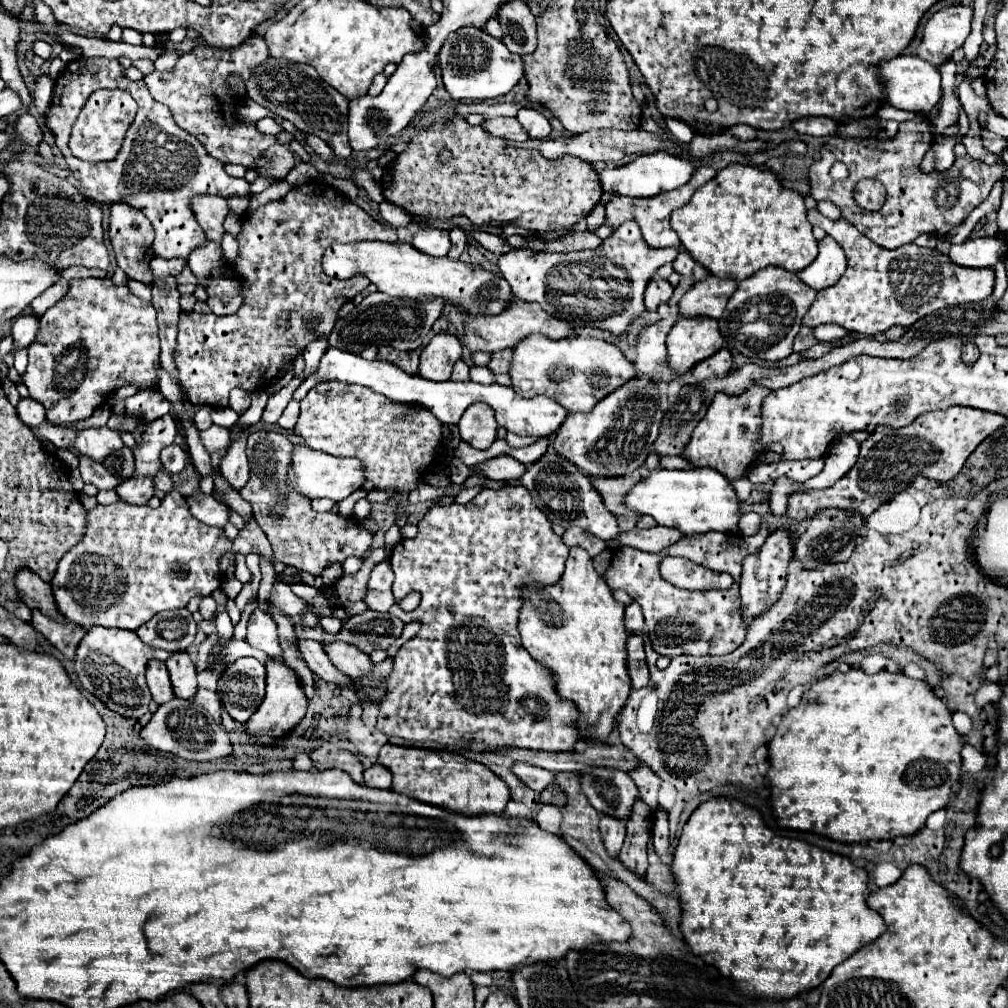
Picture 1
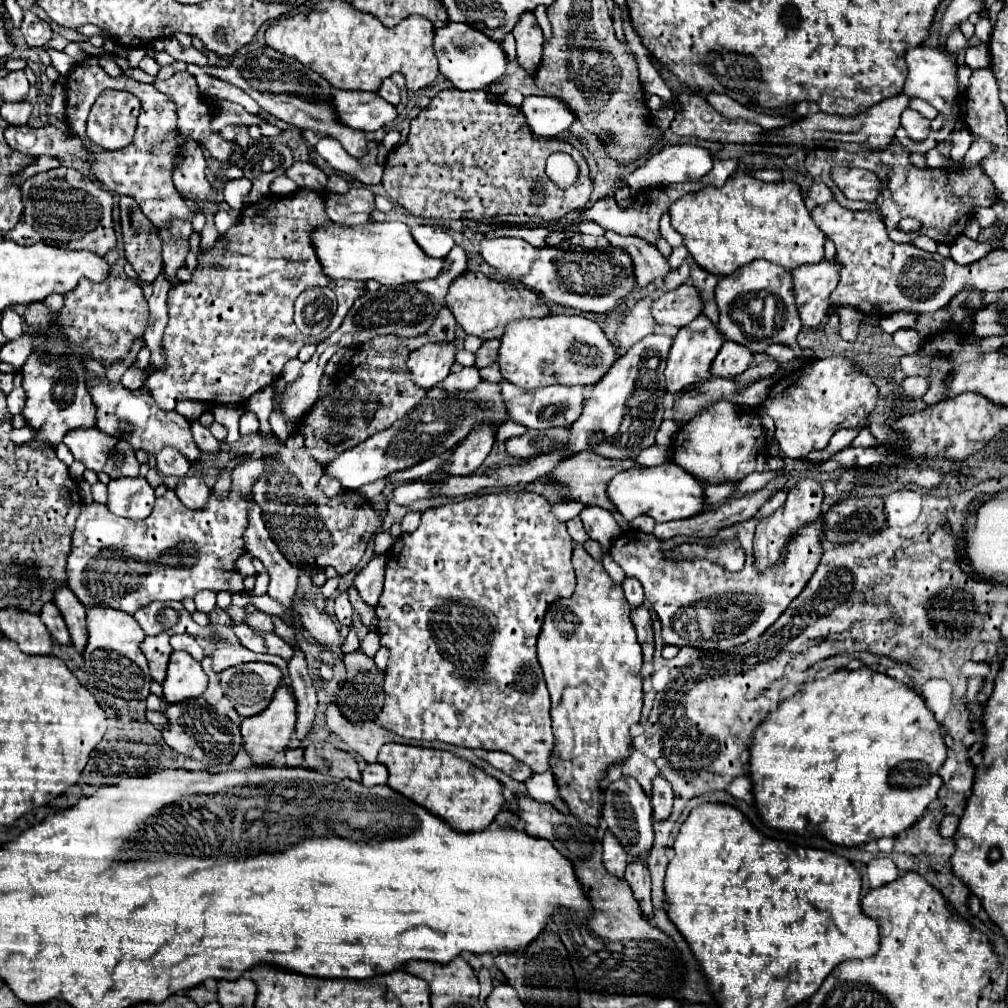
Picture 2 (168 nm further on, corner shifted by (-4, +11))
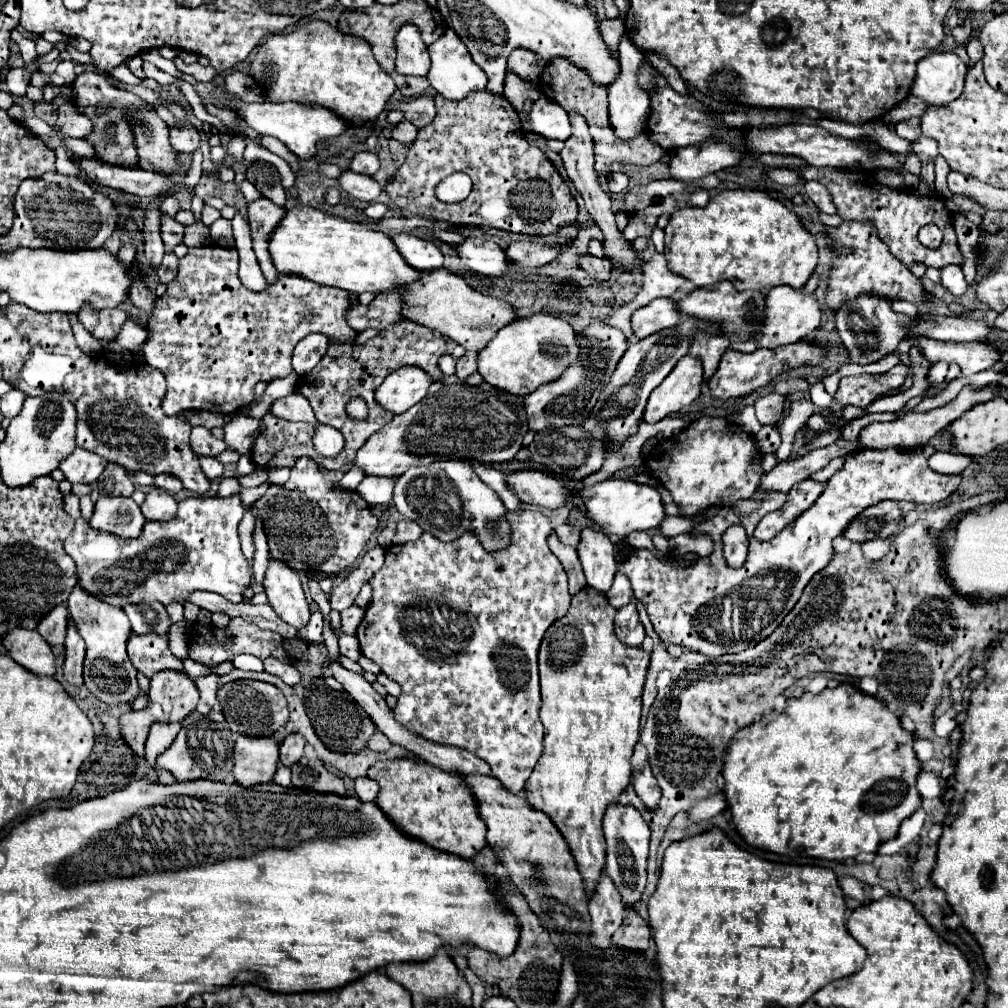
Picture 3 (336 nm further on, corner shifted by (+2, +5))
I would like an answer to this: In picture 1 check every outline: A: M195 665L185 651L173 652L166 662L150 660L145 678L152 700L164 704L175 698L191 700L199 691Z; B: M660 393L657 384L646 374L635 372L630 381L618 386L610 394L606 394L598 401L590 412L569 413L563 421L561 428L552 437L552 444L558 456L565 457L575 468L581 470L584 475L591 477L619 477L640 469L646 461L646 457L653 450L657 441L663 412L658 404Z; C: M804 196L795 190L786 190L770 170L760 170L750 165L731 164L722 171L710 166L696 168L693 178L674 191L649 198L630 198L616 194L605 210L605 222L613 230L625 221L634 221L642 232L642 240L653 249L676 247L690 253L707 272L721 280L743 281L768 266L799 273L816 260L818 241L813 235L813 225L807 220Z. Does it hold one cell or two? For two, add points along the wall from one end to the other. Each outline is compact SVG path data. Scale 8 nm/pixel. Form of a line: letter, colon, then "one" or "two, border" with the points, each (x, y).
A: two, border (165, 662), (164, 664), (175, 697)
B: one
C: two, border (717, 172), (669, 216), (668, 225), (678, 237), (681, 247)

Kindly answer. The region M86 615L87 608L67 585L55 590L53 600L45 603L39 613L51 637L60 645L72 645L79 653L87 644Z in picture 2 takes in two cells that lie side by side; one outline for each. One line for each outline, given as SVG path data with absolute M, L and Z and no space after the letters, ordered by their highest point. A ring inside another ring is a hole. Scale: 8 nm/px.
M67 585L55 590L51 602L55 604L65 620L72 640L71 645L79 653L83 653L88 638L86 628L87 608L82 606Z
M50 601L45 603L45 605L42 606L42 609L40 609L39 616L55 641L60 645L71 645L72 640L68 627L62 614L60 614L58 608L53 602Z

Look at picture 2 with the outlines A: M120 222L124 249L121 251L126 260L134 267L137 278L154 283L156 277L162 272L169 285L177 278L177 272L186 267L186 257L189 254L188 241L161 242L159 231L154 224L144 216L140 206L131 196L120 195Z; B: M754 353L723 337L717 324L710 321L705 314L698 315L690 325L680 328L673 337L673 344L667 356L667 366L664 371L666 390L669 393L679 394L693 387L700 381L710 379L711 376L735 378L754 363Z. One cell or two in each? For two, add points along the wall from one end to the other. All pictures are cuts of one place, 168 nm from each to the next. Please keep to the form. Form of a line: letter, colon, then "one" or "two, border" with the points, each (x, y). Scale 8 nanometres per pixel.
A: two, border (163, 243), (160, 253), (162, 271)
B: two, border (725, 339), (711, 361), (709, 368), (711, 375)

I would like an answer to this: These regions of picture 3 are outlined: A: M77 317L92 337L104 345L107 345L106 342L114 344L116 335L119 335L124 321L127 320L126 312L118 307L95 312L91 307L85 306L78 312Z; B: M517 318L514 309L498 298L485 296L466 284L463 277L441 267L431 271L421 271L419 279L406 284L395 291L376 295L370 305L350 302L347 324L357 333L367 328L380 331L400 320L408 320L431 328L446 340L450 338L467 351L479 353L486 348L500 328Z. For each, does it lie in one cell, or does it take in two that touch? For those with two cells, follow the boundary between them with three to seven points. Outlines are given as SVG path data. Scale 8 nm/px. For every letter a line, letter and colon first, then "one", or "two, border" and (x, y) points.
A: one
B: two, border (394, 291), (401, 296), (400, 314), (403, 319)

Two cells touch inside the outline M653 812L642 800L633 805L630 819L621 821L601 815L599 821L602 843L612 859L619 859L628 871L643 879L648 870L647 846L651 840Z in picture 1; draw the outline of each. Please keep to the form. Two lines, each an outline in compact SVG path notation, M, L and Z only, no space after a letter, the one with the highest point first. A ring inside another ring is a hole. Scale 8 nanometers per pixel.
M642 800L633 805L632 816L627 820L626 835L619 861L628 871L643 879L648 870L647 846L651 840L653 812Z
M601 815L599 825L600 835L602 836L602 843L606 847L606 853L612 859L619 859L627 830L625 829L625 821Z

